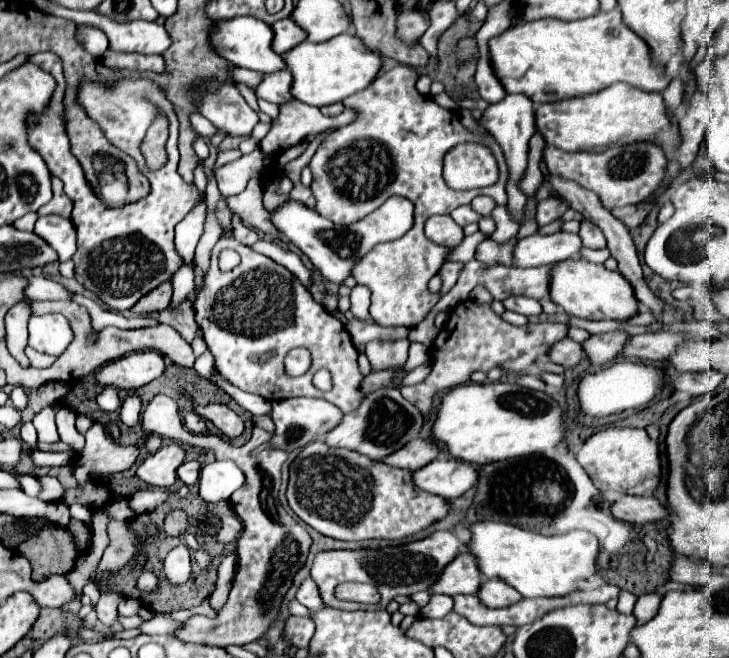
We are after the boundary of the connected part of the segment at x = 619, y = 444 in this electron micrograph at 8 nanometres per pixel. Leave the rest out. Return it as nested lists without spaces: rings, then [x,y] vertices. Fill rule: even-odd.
[[[602,429],[584,441],[582,449],[578,451],[578,463],[584,467],[600,491],[616,491],[620,495],[646,495],[660,485],[660,449],[658,443],[648,437],[646,429]]]

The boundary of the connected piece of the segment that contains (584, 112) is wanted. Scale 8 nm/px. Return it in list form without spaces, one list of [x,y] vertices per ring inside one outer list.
[[[616,83],[616,85],[606,87],[604,91],[576,97],[576,99],[564,99],[558,103],[544,103],[536,109],[536,127],[548,145],[554,145],[562,151],[600,151],[610,145],[636,143],[636,141],[650,141],[650,143],[660,145],[662,149],[672,149],[682,143],[680,129],[678,129],[678,125],[672,123],[662,95],[642,91],[642,89],[632,87],[628,83]]]

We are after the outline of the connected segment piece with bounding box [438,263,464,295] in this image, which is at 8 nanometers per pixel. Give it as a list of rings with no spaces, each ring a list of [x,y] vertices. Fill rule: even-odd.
[[[444,263],[444,267],[440,269],[440,277],[442,277],[442,289],[440,289],[440,295],[446,295],[452,287],[454,287],[454,283],[456,283],[456,279],[458,279],[458,273],[460,273],[460,269],[462,269],[464,265],[462,263]]]

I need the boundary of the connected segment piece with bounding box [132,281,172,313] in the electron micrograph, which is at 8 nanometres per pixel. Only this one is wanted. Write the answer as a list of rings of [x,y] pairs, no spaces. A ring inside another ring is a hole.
[[[166,281],[166,283],[162,283],[158,289],[150,291],[148,295],[144,295],[144,297],[132,307],[132,311],[134,311],[134,313],[162,311],[162,309],[168,307],[170,297],[172,297],[172,287],[170,287],[170,281]]]

